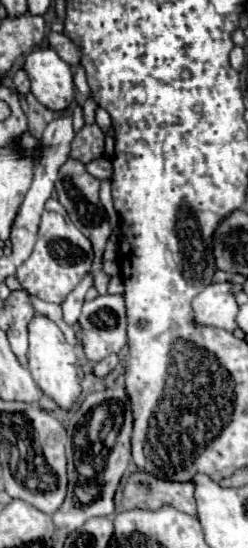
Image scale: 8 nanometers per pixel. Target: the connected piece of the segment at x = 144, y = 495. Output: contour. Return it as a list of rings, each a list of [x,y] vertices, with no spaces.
[[[136,471],[122,495],[124,509],[146,509],[158,511],[168,505],[182,513],[196,517],[196,501],[194,501],[194,483],[168,483],[156,479],[154,475]]]

